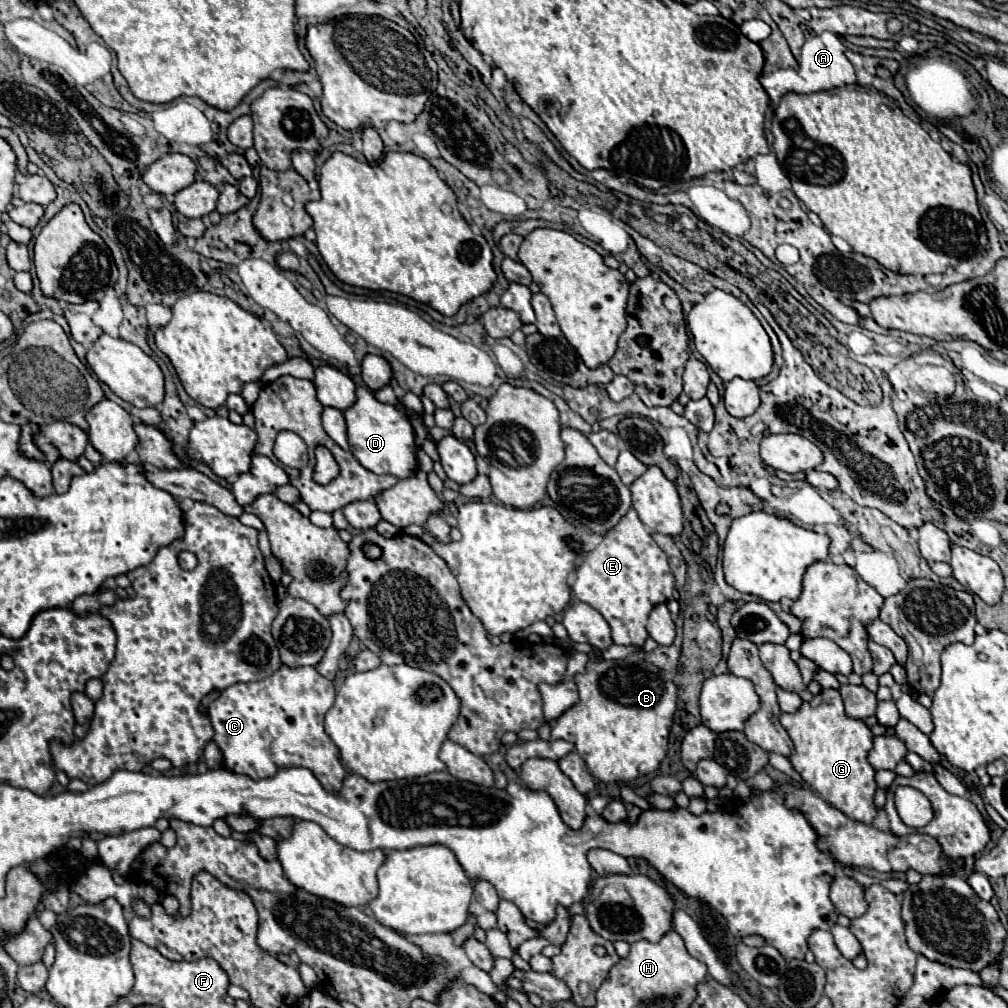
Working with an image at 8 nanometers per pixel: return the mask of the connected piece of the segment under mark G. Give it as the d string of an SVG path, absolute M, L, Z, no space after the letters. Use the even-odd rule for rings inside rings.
M822 689L812 701L804 701L798 711L782 713L780 723L794 741L796 751L790 761L802 779L850 819L872 823L878 813L874 805L874 791L878 789L876 769L868 763L874 735L862 719L846 715L838 689Z

